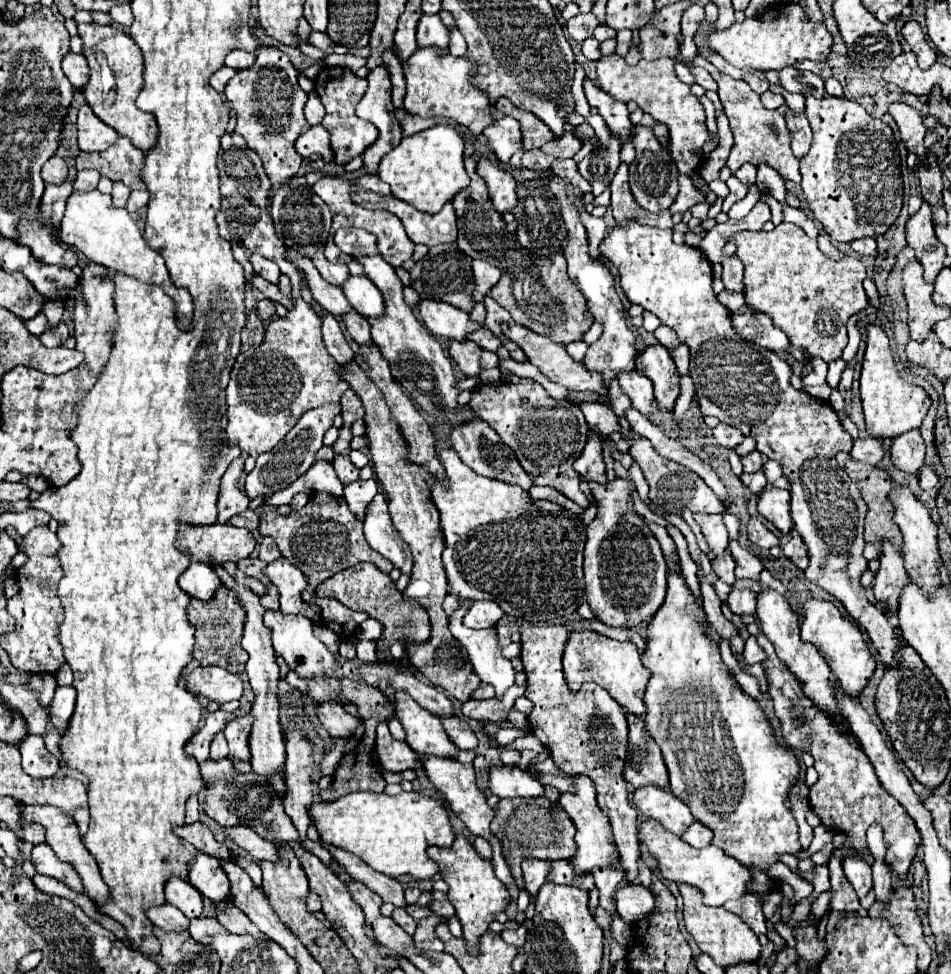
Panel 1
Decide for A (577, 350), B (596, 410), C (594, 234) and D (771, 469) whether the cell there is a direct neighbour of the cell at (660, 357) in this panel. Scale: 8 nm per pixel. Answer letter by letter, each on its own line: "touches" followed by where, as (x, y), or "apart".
A: apart
B: apart
C: apart
D: apart

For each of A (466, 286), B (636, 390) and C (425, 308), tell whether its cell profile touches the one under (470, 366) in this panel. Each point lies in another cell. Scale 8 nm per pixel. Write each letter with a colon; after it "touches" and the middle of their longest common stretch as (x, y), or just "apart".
A: apart
B: apart
C: touches (455, 339)

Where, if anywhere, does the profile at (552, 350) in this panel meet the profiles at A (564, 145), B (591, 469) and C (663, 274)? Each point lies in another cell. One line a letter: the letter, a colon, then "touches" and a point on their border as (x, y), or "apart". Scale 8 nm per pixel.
A: apart
B: apart
C: apart

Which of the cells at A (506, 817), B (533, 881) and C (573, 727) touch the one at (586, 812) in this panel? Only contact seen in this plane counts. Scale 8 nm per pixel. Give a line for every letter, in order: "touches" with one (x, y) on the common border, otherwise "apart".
A: touches (573, 824)
B: apart
C: touches (602, 811)

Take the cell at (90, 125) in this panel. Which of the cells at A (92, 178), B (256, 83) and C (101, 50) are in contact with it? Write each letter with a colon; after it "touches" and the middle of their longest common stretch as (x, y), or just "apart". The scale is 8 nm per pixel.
A: apart
B: apart
C: touches (102, 120)

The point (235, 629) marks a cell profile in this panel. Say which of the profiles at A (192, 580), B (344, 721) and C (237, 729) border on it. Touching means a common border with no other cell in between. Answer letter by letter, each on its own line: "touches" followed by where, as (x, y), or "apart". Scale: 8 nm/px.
A: touches (206, 601)
B: apart
C: apart

